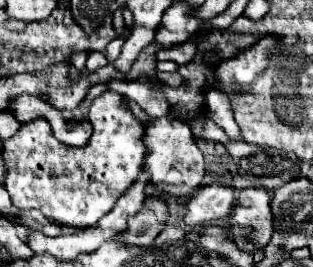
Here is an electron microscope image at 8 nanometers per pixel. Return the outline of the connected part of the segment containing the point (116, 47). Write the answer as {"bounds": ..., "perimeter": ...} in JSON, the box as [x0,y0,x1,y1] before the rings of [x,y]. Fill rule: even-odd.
{"bounds":[103,36,126,62],"perimeter":[[[117,36],[105,50],[103,50],[103,54],[105,54],[105,58],[109,58],[109,62],[115,62],[117,60],[117,56],[119,56],[119,52],[121,52],[121,46],[123,46],[123,42],[126,41],[126,38],[123,36]]]}

